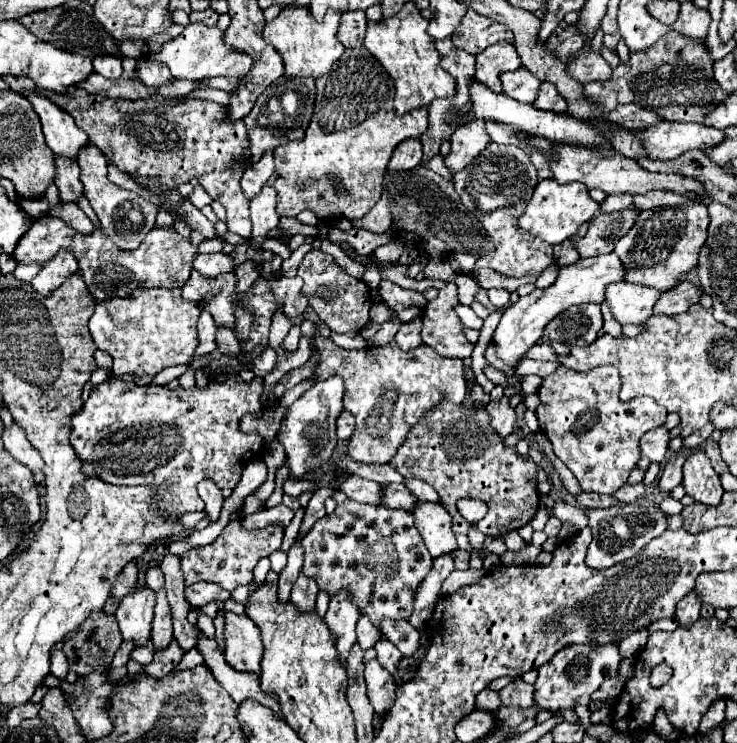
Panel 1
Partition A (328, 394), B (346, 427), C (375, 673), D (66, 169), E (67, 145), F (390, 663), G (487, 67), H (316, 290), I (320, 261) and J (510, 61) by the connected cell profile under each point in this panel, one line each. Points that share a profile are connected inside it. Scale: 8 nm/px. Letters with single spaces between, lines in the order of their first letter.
A
B
C
D
E
F
G J
H I

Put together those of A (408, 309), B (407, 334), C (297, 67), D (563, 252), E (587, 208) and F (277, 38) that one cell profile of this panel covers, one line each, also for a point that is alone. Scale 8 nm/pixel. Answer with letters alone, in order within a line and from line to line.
A
B
C F
D
E

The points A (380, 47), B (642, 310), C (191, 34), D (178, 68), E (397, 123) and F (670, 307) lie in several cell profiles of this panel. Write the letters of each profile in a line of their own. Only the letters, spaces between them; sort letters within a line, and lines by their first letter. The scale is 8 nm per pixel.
A
B
C D
E
F

